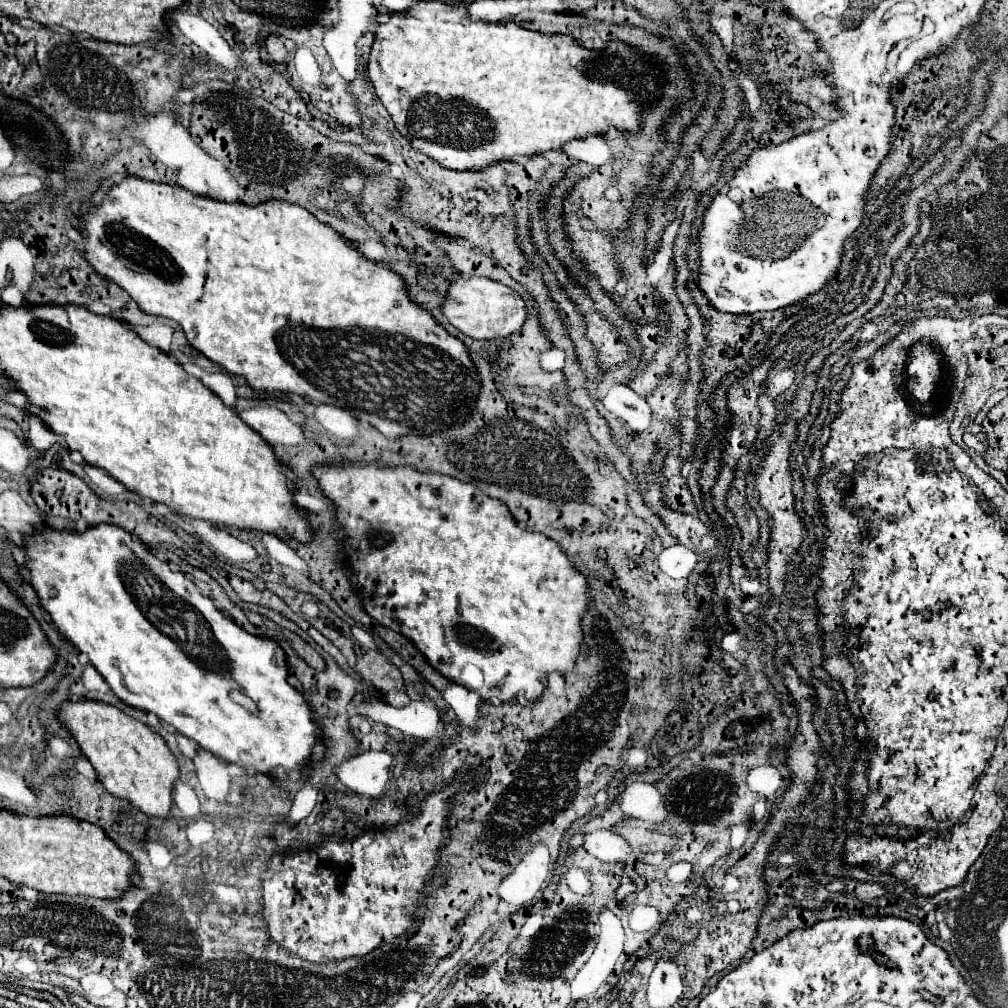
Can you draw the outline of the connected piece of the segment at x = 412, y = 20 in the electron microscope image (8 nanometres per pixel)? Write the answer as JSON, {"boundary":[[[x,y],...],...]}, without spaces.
{"boundary":[[[421,1],[415,7],[393,13],[391,19],[377,27],[373,49],[369,55],[369,79],[373,81],[375,93],[385,105],[385,109],[391,113],[397,131],[407,137],[415,149],[421,153],[433,157],[441,165],[449,169],[485,169],[489,165],[495,165],[499,161],[509,161],[515,157],[531,157],[541,155],[545,151],[563,151],[563,145],[573,139],[587,139],[591,135],[607,135],[611,129],[617,129],[621,133],[639,133],[641,131],[641,113],[647,111],[657,97],[661,97],[661,85],[663,81],[663,69],[659,67],[655,57],[649,57],[641,53],[641,49],[633,49],[633,45],[625,45],[623,41],[615,41],[613,51],[609,55],[605,51],[585,49],[575,37],[571,35],[545,35],[539,31],[523,29],[515,23],[485,23],[485,21],[473,21],[467,13],[467,9],[461,3],[441,3],[441,1]]]}

